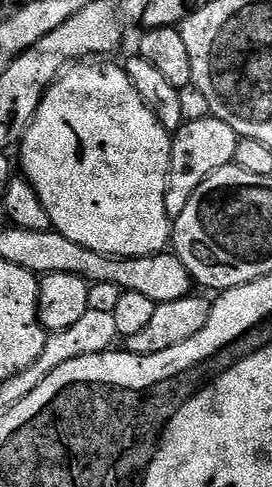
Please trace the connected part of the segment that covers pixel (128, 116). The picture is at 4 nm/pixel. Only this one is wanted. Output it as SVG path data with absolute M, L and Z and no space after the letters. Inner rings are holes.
M78 62L73 66L66 69L57 80L51 84L50 89L42 95L42 101L40 106L36 110L36 114L32 118L32 122L28 126L28 130L22 135L22 142L20 145L20 151L22 151L22 164L20 160L20 172L25 176L26 181L34 187L36 194L40 198L40 202L44 202L44 210L48 210L48 218L50 219L50 227L53 231L64 234L64 238L68 238L68 242L76 242L76 246L88 246L88 250L96 250L96 254L104 254L105 256L112 256L115 258L121 258L128 260L130 258L136 258L137 256L154 256L158 252L167 251L168 245L172 240L172 222L168 218L168 210L164 210L164 194L166 193L166 187L170 181L170 146L172 143L171 133L164 130L164 126L160 126L160 122L156 118L156 114L152 114L152 110L147 108L146 103L140 98L140 94L136 94L136 86L132 86L132 82L128 78L125 67L119 66L118 68L114 64L106 64L101 68L101 63L98 62Z

